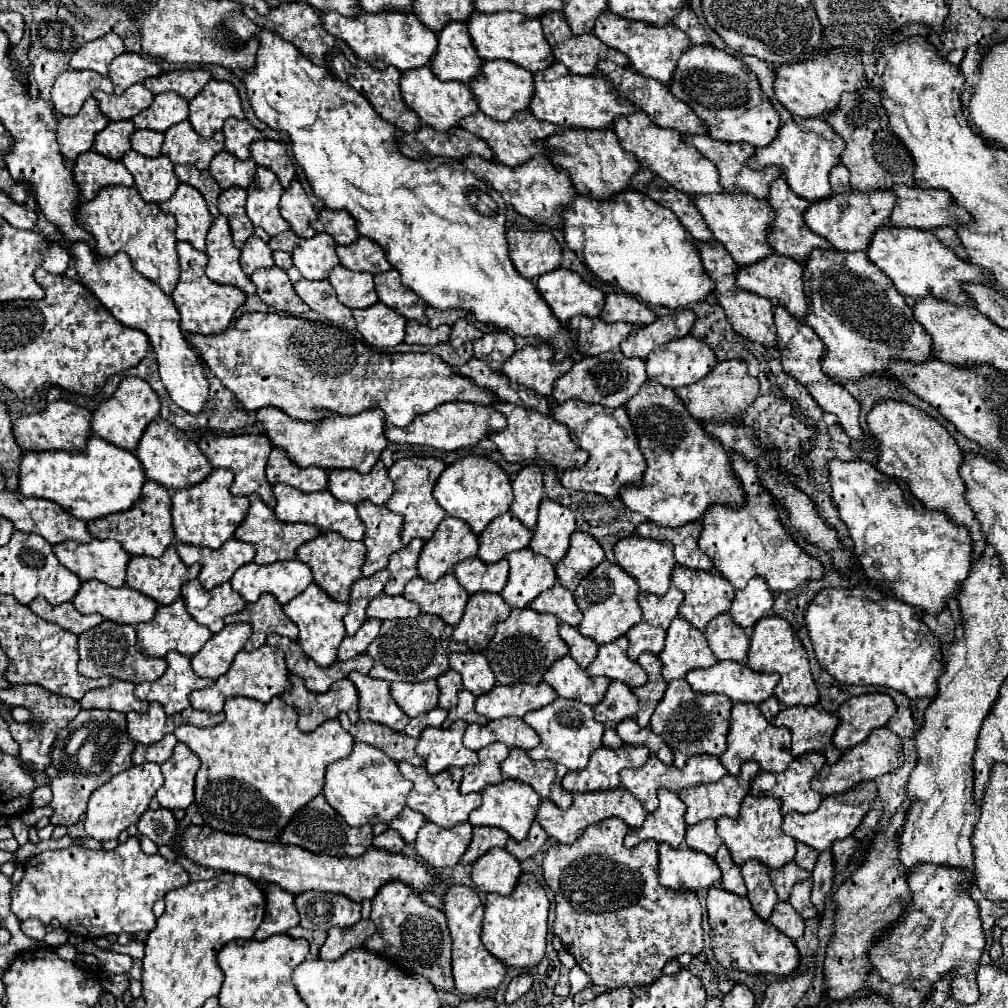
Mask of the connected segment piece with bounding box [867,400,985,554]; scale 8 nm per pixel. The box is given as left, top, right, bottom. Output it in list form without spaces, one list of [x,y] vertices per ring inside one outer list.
[[[879,400],[867,414],[867,430],[879,446],[875,468],[887,476],[901,478],[911,484],[911,492],[917,500],[923,500],[927,508],[943,510],[955,524],[967,526],[975,544],[975,554],[985,552],[985,538],[979,530],[979,522],[973,510],[965,502],[965,484],[959,476],[961,450],[951,434],[929,414],[911,408],[911,404],[899,404],[895,400]]]

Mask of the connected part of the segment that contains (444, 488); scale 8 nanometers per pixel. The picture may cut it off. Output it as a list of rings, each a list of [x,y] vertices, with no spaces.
[[[465,456],[443,470],[443,474],[435,484],[433,496],[449,516],[465,520],[471,526],[471,530],[479,536],[491,520],[509,510],[513,500],[513,490],[511,490],[511,478],[499,464],[483,456]]]

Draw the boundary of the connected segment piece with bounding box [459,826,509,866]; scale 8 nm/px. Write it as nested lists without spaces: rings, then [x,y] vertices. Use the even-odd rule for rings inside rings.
[[[475,826],[475,828],[473,828],[471,844],[467,846],[467,852],[461,856],[459,864],[463,864],[463,866],[473,864],[475,860],[479,860],[479,856],[487,854],[491,848],[505,848],[507,840],[509,840],[507,832],[503,832],[503,830],[499,830],[499,828]]]

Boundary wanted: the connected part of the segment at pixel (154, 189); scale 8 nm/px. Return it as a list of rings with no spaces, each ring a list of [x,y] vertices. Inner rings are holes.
[[[135,150],[125,152],[123,164],[135,178],[135,186],[143,200],[147,202],[163,202],[175,194],[179,180],[173,172],[171,160],[167,156],[147,158]]]

